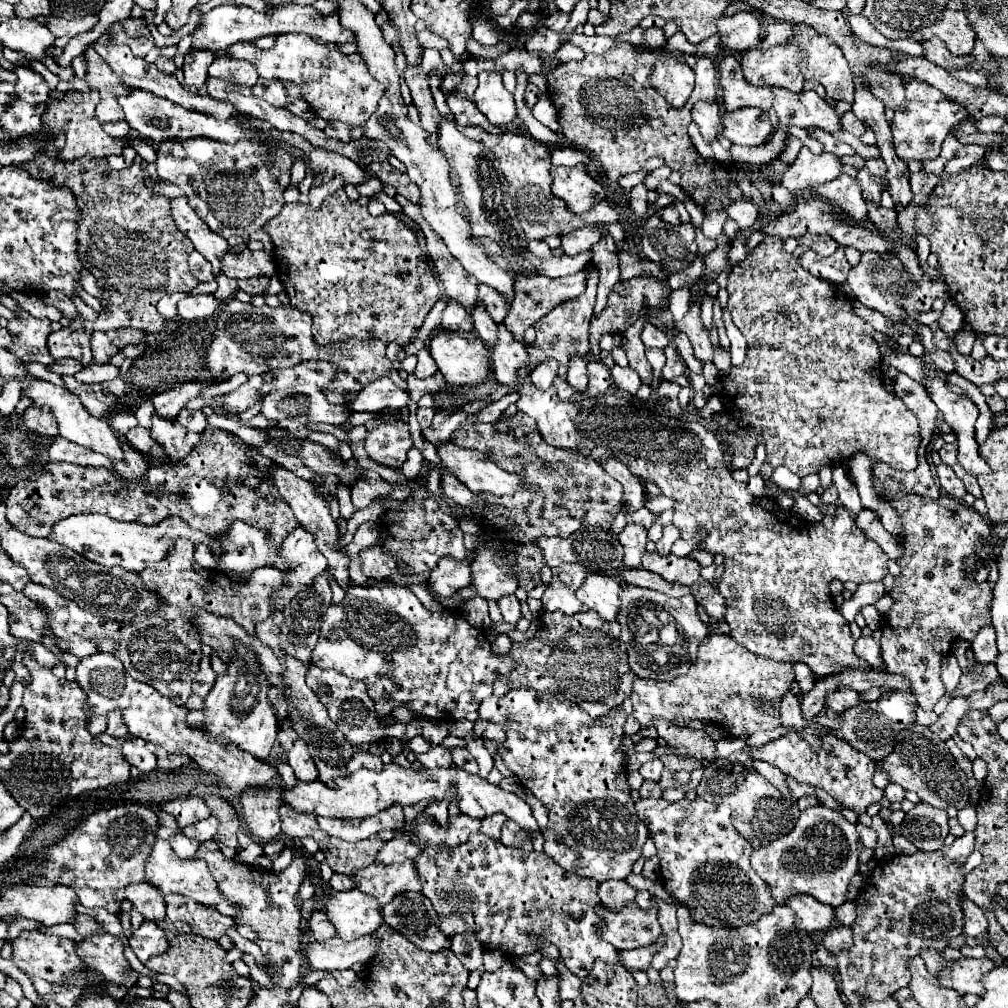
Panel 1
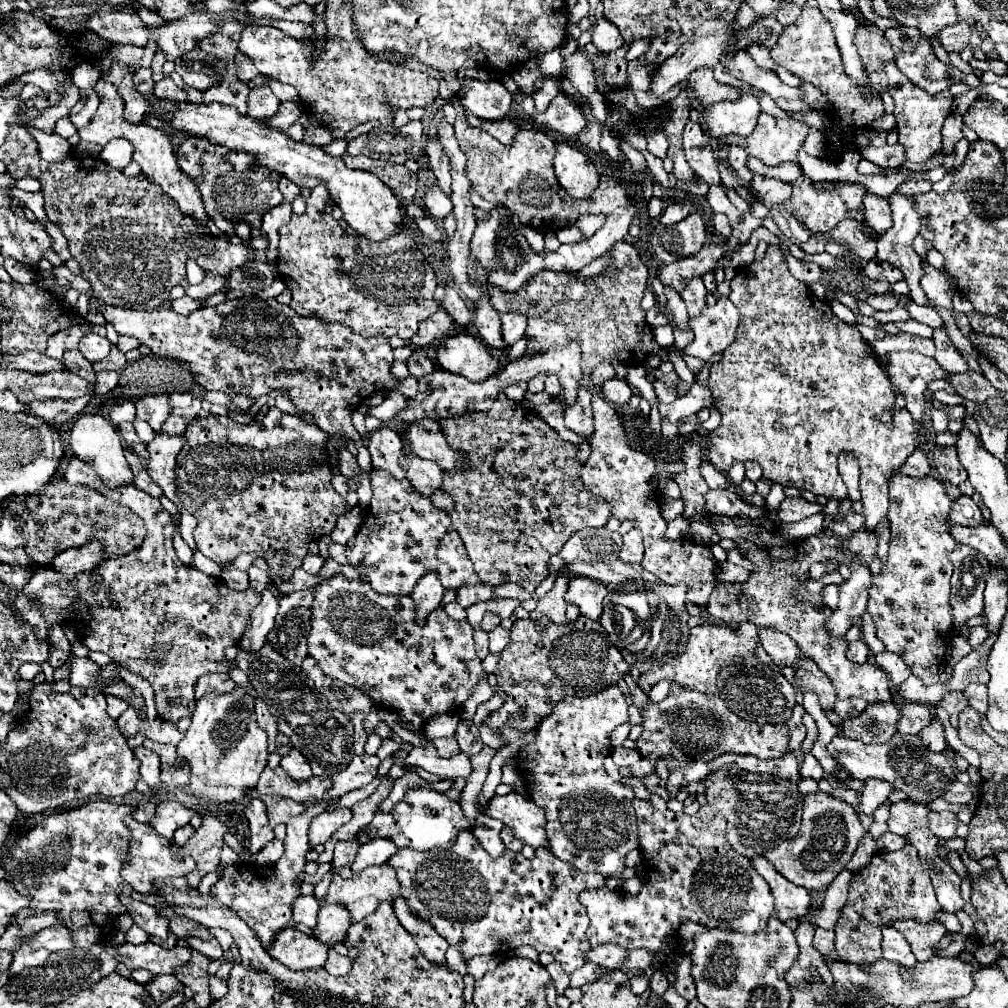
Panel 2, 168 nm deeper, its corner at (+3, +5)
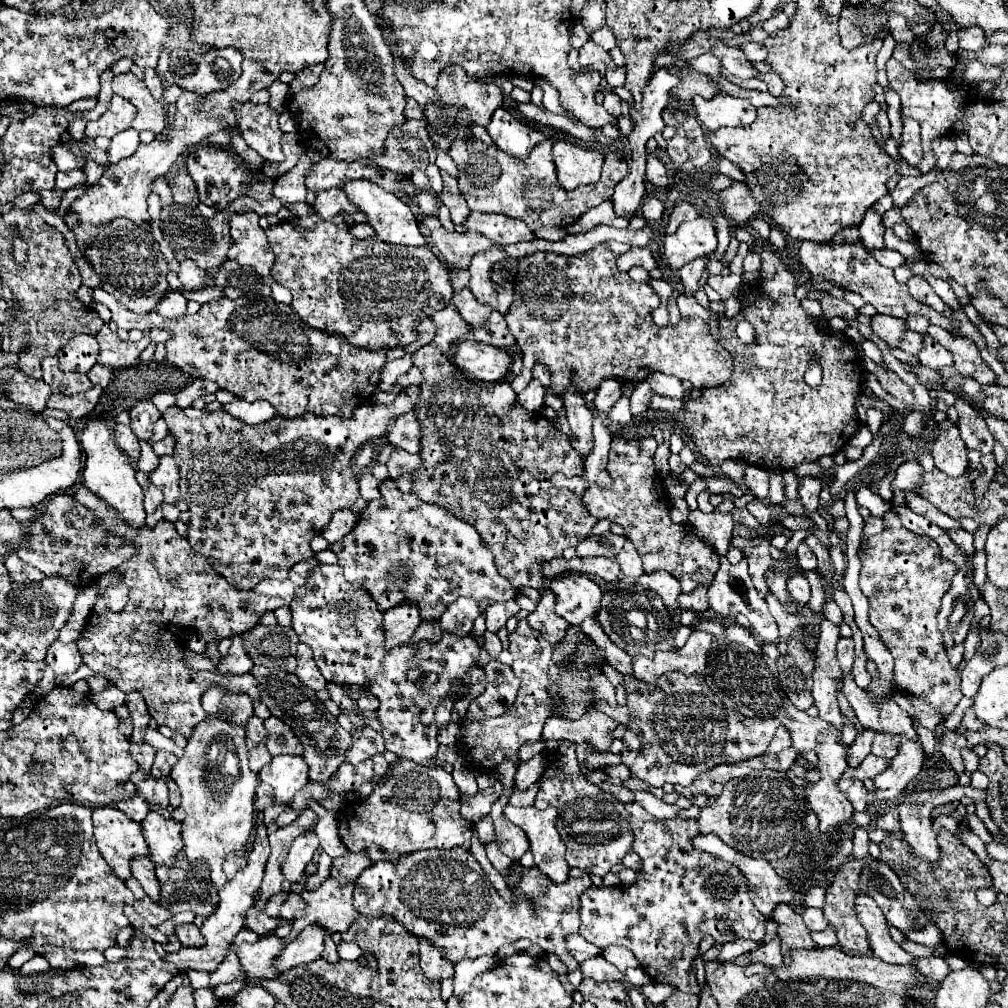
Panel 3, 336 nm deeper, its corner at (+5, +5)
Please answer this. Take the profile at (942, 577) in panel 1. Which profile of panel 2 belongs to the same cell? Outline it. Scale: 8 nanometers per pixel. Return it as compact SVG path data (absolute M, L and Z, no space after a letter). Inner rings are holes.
M895 474L889 482L889 494L889 556L879 576L873 576L867 612L873 616L877 634L887 644L887 650L899 654L909 670L929 686L939 682L939 664L947 654L947 632L951 630L947 598L953 566L947 560L947 552L957 546L957 542L951 540L943 520L949 518L953 502L945 494L943 484L933 476L915 478Z

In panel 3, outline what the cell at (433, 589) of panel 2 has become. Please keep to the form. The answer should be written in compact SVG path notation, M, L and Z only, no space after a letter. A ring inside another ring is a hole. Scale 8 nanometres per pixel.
M403 602L401 606L395 606L393 610L385 612L383 618L385 628L385 646L393 648L399 644L409 642L409 638L415 634L417 626L421 624L421 614L417 614L417 606L411 602Z

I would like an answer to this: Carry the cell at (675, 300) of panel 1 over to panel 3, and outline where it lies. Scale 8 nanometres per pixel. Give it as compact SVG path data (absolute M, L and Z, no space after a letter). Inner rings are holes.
M495 310L491 312L489 320L481 326L481 328L473 328L475 340L489 344L489 346L497 346L497 348L513 348L515 346L515 338L507 328L507 322L501 314L497 314Z

